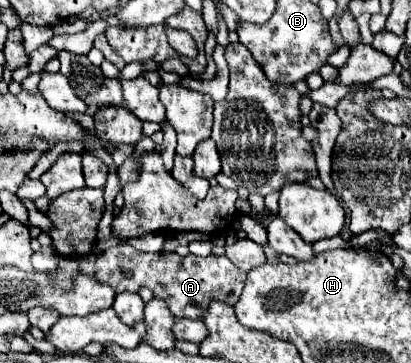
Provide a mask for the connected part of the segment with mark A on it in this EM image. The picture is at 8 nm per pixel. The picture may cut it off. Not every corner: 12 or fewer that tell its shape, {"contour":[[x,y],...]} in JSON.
{"contour":[[128,244],[96,258],[116,294],[150,288],[176,318],[210,298],[236,304],[242,270],[226,256],[146,254]]}

